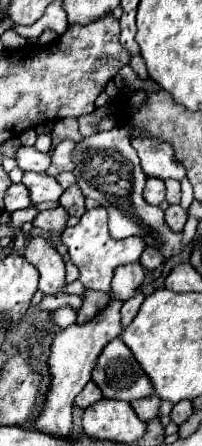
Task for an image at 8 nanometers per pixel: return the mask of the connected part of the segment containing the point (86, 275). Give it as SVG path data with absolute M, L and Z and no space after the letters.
M94 207L88 209L78 225L74 227L66 227L62 231L62 243L68 247L70 253L70 261L78 267L80 271L80 281L84 283L86 289L98 289L104 293L110 293L110 281L114 275L114 269L120 265L128 265L128 263L136 263L142 255L144 239L140 237L128 237L122 241L116 241L110 237L108 233L108 213L104 207Z

